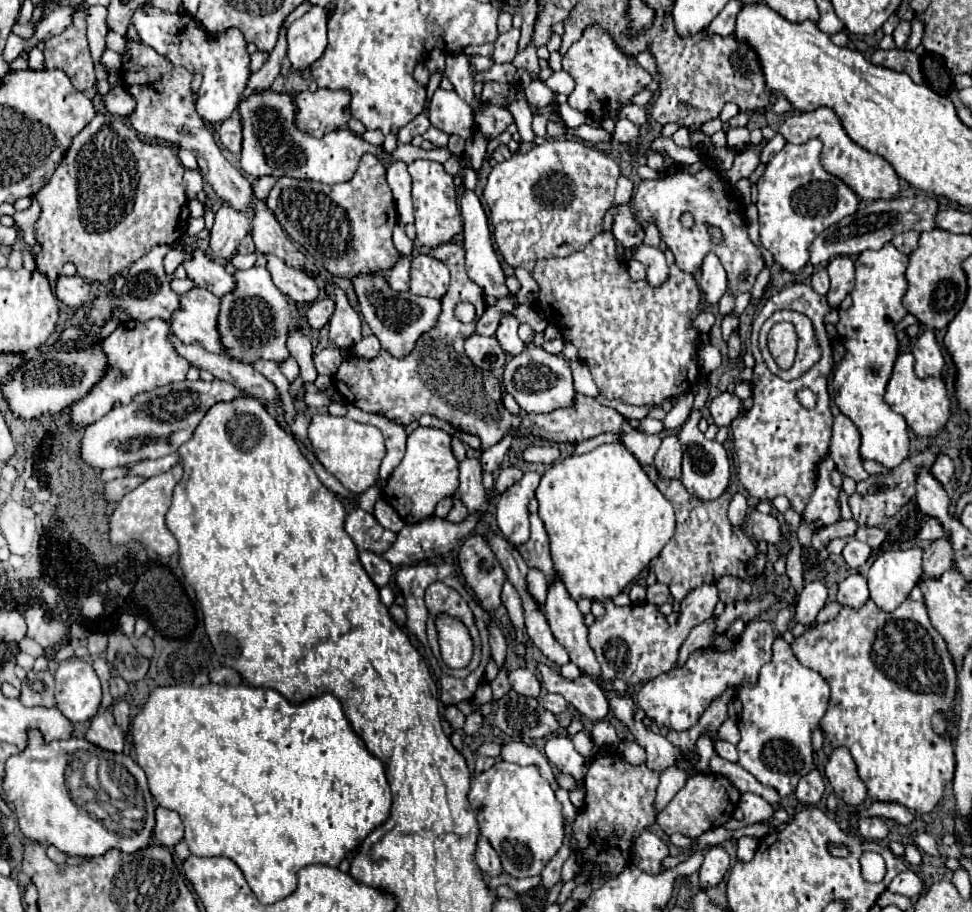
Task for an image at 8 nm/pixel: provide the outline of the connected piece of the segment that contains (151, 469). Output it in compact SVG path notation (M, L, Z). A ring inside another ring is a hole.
M170 454L170 456L158 458L158 460L144 460L144 462L138 462L138 464L130 466L128 474L142 476L142 478L152 478L152 476L158 476L158 474L170 470L174 464L178 464L178 460L180 460L178 454Z

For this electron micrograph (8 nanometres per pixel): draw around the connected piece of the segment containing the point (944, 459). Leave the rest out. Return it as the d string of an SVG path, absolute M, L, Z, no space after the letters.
M938 454L936 456L936 462L932 464L932 474L934 474L934 478L940 482L940 484L948 484L948 480L950 480L950 476L954 474L954 462L950 460L950 456L948 454Z

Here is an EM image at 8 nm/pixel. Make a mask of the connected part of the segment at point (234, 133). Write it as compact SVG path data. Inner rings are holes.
M234 112L228 120L222 122L220 126L220 140L222 144L232 152L238 154L242 146L242 130L240 130L240 114Z

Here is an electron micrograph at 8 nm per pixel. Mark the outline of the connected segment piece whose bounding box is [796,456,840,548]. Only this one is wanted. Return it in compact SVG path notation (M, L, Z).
M827 456L818 469L823 469L823 475L819 477L816 490L812 492L812 498L808 500L808 506L804 508L804 518L800 522L800 528L796 536L800 538L802 548L810 546L812 534L816 526L828 526L836 524L840 518L840 510L836 506L838 488L830 484L831 471L835 470L835 463L830 456Z

